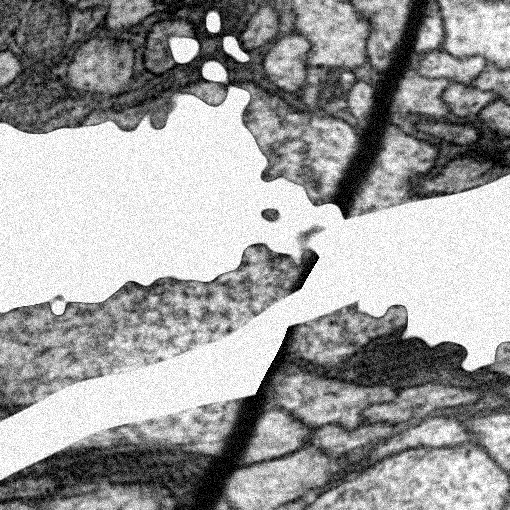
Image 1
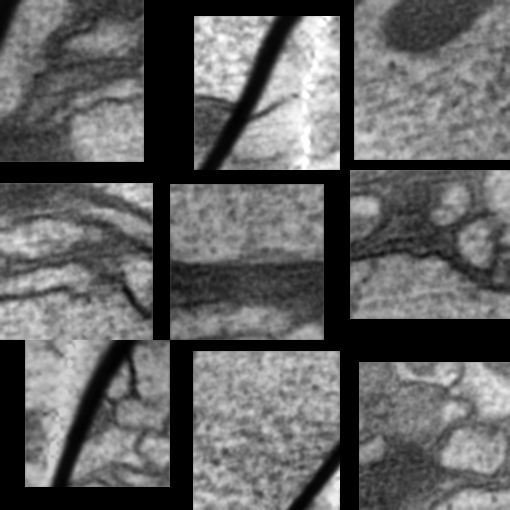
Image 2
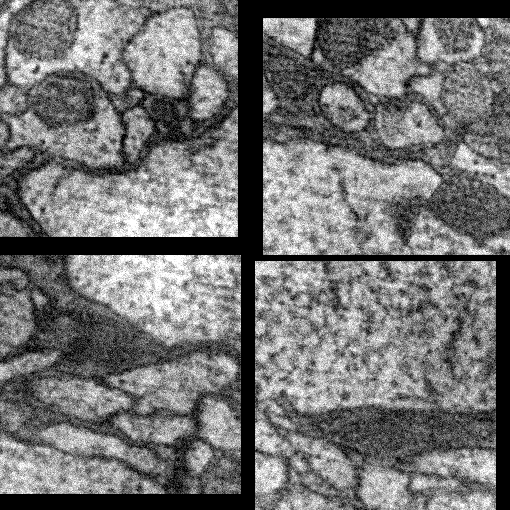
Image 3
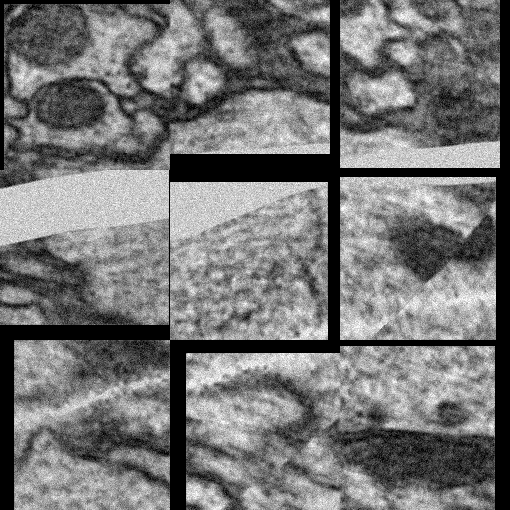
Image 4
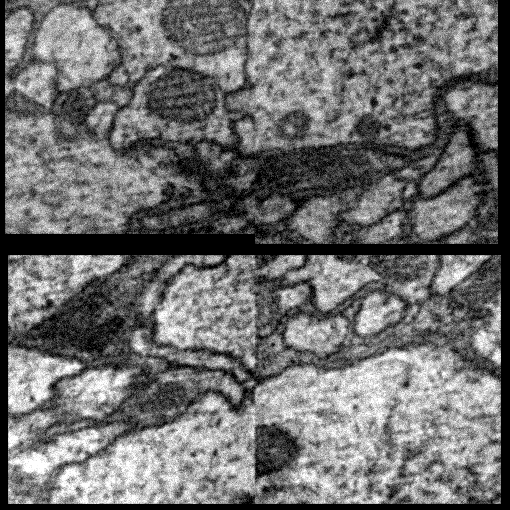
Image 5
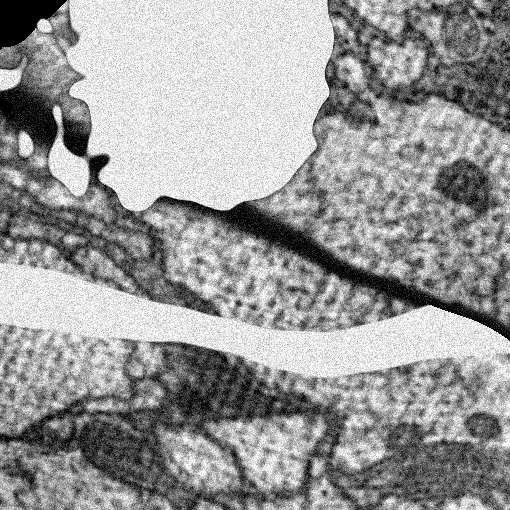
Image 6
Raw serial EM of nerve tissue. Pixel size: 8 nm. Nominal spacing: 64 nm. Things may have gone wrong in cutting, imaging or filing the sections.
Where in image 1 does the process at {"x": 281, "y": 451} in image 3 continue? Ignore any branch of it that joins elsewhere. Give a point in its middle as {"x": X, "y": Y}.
{"x": 277, "y": 434}

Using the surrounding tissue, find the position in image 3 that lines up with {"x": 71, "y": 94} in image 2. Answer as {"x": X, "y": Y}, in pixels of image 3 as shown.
{"x": 23, "y": 276}

